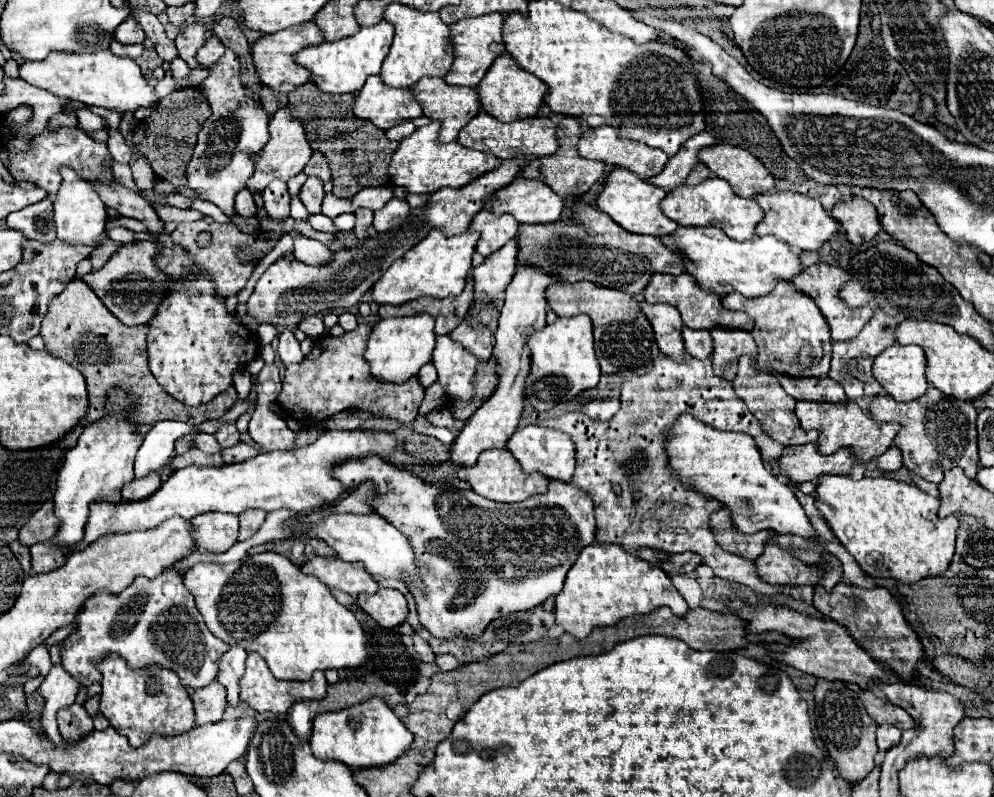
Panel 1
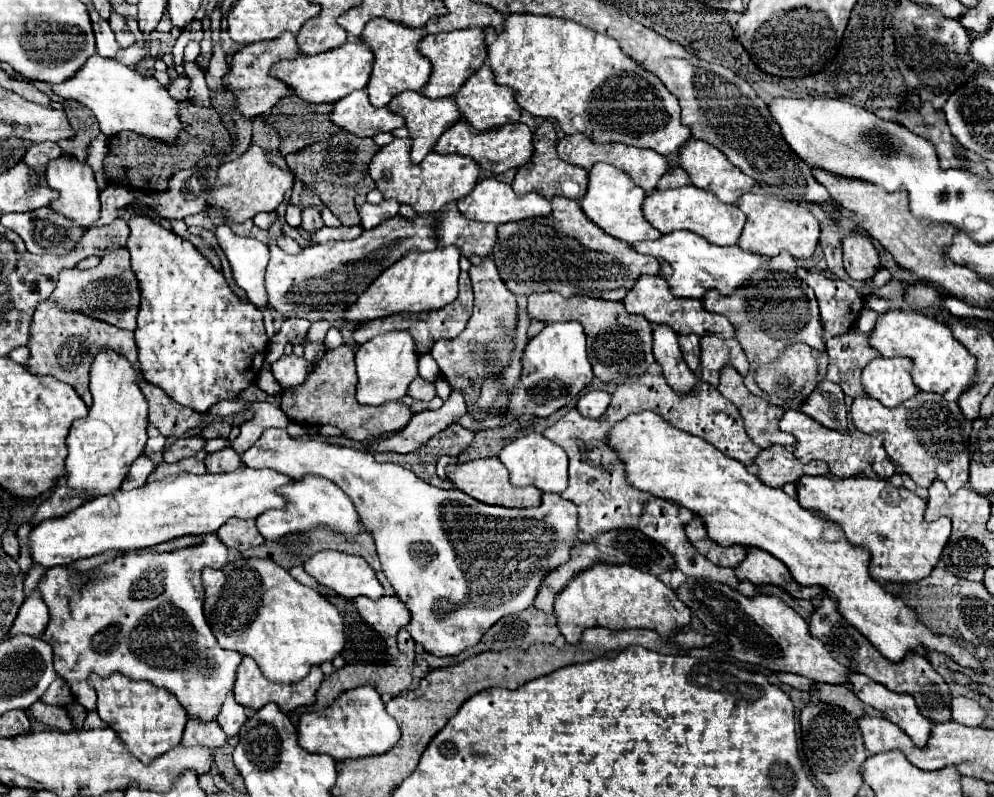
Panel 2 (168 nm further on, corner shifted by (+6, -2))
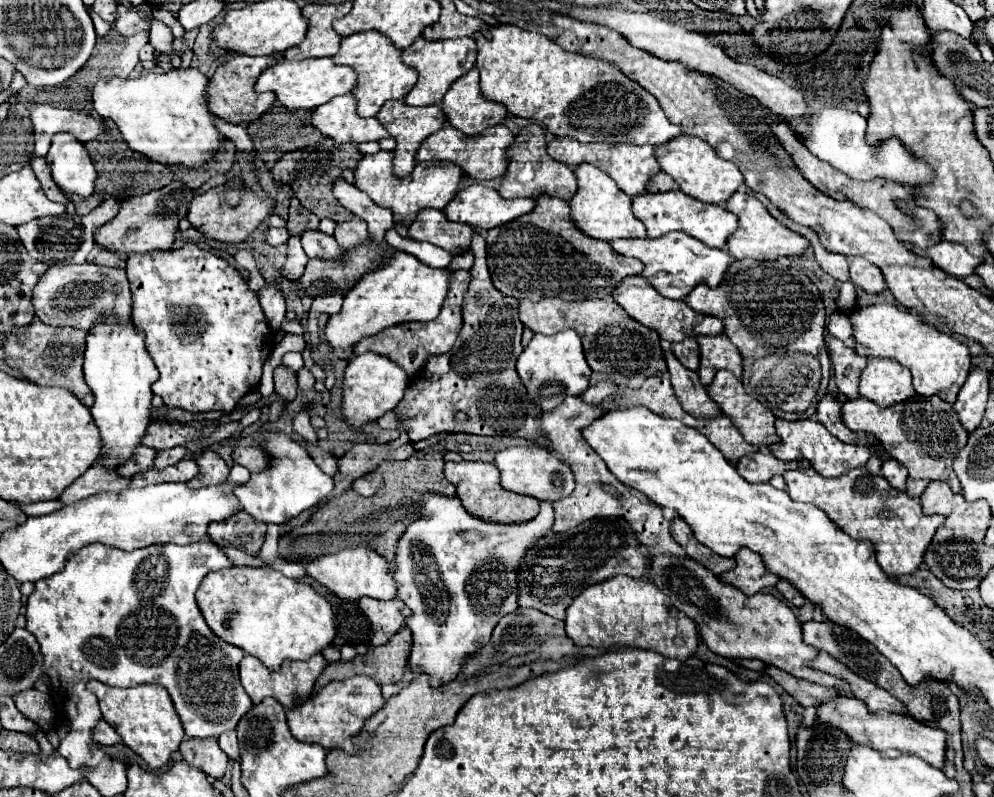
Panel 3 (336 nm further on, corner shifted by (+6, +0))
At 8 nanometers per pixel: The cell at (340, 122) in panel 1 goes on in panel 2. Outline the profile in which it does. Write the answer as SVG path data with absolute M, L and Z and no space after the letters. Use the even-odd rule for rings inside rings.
M296 94L292 96L286 96L282 98L268 114L268 122L278 130L280 138L284 140L280 144L280 154L286 156L288 152L294 152L294 150L302 150L304 146L310 146L318 140L326 140L326 138L332 138L334 134L338 134L342 128L338 128L332 120L330 120L330 114L332 114L332 108L334 104L306 104L302 98L298 98Z

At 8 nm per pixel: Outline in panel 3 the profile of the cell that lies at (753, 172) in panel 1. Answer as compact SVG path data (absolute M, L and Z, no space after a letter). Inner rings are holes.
M680 134L680 136L656 146L654 152L656 152L656 160L660 164L660 170L666 172L668 176L672 176L684 194L688 194L696 200L724 206L728 202L728 198L744 186L744 182L742 182L744 176L740 176L740 170L732 162L726 162L720 156L716 156L716 152L700 138Z

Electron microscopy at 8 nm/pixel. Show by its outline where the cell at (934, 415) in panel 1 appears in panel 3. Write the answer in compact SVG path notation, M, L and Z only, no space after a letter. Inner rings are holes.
M914 396L906 402L900 402L890 408L882 408L866 398L846 400L842 404L842 420L850 430L862 430L874 434L884 450L906 466L910 478L926 478L926 480L940 480L946 482L954 492L960 492L960 482L952 472L952 460L964 448L968 440L968 432L964 432L954 408L936 398Z

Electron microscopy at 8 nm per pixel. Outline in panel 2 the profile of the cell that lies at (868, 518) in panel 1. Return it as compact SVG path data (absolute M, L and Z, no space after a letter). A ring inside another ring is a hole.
M804 476L798 480L796 488L800 506L834 522L844 530L852 546L870 552L868 572L874 580L918 582L926 578L938 564L950 538L950 520L946 516L936 522L926 522L926 500L906 488L896 488L888 480Z

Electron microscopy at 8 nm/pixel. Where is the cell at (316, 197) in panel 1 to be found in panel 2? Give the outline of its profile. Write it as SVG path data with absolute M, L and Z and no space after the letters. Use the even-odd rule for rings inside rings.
M306 206L302 210L302 228L312 232L312 230L318 230L322 228L324 222L322 222L322 216L320 216L320 210L316 206Z

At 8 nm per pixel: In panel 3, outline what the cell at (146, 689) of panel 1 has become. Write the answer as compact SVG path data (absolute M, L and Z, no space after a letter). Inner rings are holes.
M90 680L86 688L98 698L104 720L122 736L124 744L148 764L150 770L158 770L170 762L170 756L180 748L180 742L186 736L180 718L172 708L172 700L164 688L150 684L136 688L114 688L96 680Z

